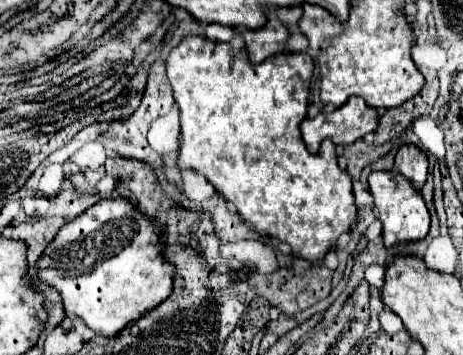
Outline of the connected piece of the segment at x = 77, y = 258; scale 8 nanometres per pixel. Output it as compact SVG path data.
M126 198L100 200L60 228L54 242L46 246L38 260L38 278L60 294L66 318L80 316L96 334L114 338L126 324L156 308L158 302L164 302L172 292L172 266L162 258L162 244L156 228L158 226L152 226L148 218L136 214L136 208Z

